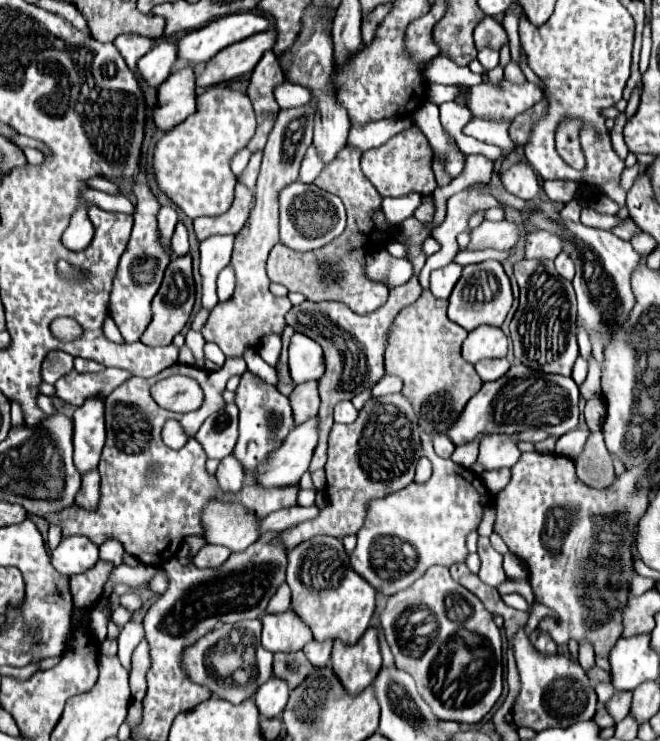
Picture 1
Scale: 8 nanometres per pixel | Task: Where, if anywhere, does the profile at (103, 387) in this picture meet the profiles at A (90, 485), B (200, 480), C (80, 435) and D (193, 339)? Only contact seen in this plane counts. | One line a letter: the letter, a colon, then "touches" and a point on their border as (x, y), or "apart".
A: apart
B: touches (118, 386)
C: touches (92, 396)
D: apart

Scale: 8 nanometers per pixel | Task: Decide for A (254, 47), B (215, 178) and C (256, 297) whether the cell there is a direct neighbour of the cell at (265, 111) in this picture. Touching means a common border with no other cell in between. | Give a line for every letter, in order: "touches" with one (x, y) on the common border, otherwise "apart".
A: touches (259, 59)
B: touches (255, 116)
C: touches (271, 129)

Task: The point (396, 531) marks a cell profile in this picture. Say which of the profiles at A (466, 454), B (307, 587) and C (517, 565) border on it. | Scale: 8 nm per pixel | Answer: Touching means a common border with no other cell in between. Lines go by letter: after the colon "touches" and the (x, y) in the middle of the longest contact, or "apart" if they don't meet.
A: touches (458, 464)
B: touches (362, 576)
C: apart

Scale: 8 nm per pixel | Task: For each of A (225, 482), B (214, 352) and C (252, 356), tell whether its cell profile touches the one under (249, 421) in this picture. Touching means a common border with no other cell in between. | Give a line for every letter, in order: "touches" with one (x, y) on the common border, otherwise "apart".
A: touches (241, 464)
B: apart
C: touches (260, 378)

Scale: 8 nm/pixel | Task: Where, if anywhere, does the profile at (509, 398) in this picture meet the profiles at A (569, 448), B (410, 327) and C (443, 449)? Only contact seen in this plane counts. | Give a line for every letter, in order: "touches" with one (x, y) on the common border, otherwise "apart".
A: touches (568, 432)
B: touches (464, 408)
C: touches (450, 439)

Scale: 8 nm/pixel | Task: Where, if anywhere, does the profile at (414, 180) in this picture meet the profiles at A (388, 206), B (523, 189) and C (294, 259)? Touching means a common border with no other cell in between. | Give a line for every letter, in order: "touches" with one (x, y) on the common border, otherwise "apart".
A: touches (404, 194)
B: apart
C: touches (368, 178)

